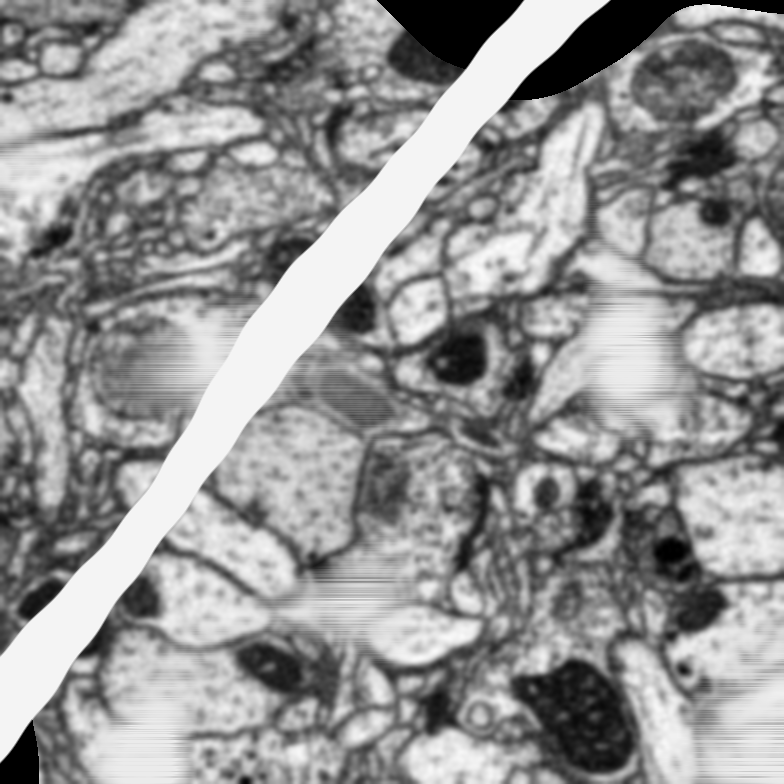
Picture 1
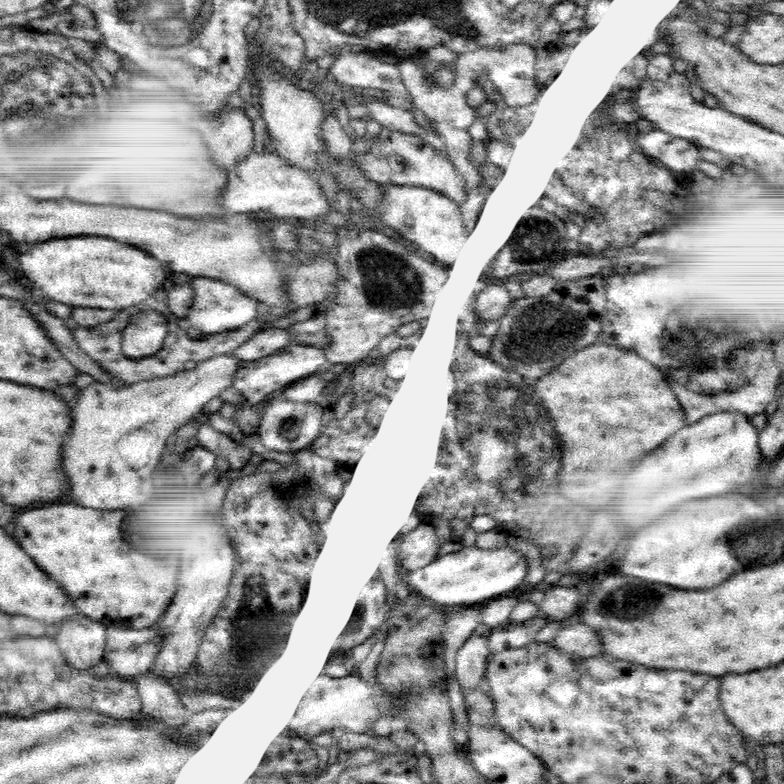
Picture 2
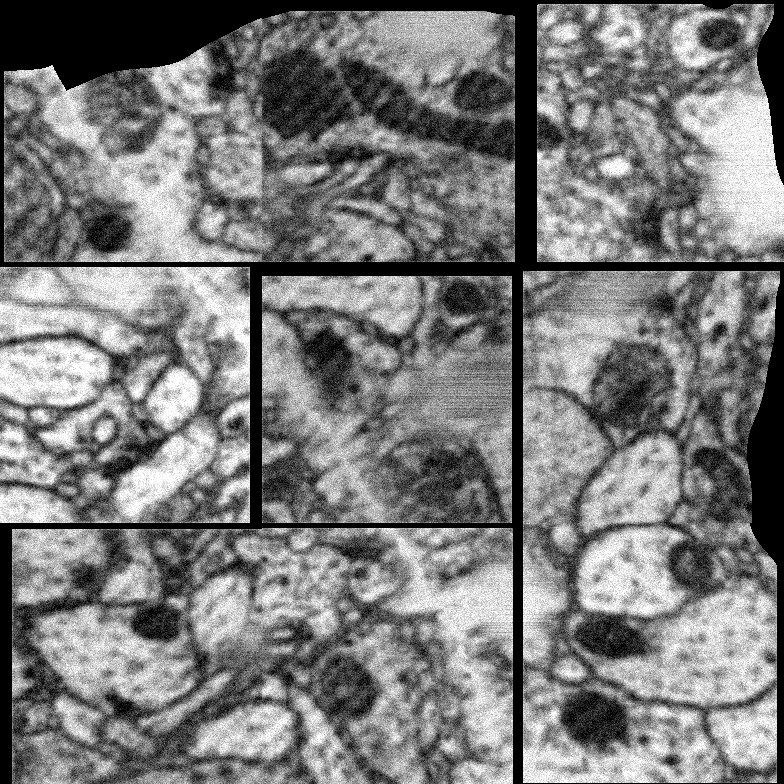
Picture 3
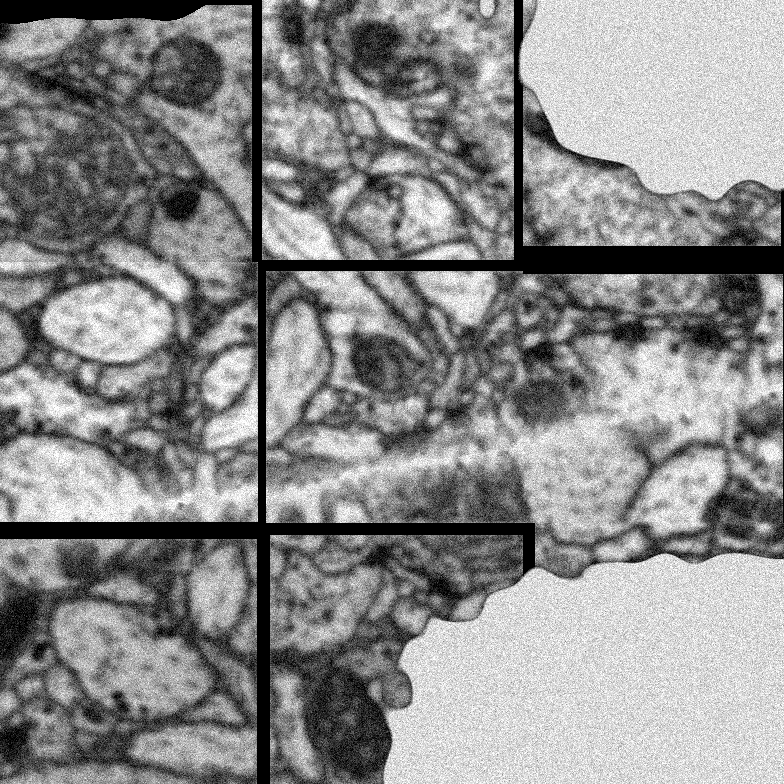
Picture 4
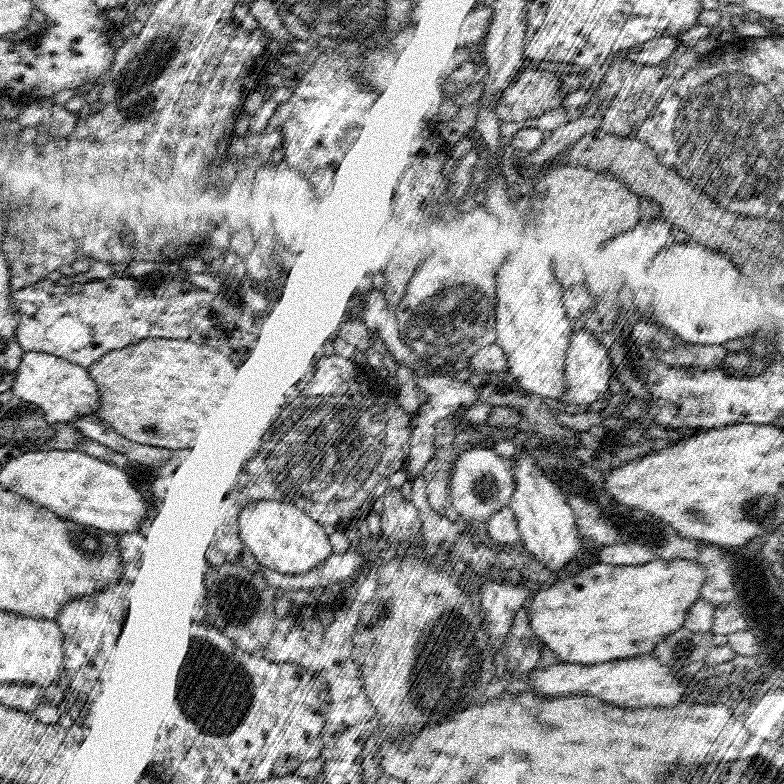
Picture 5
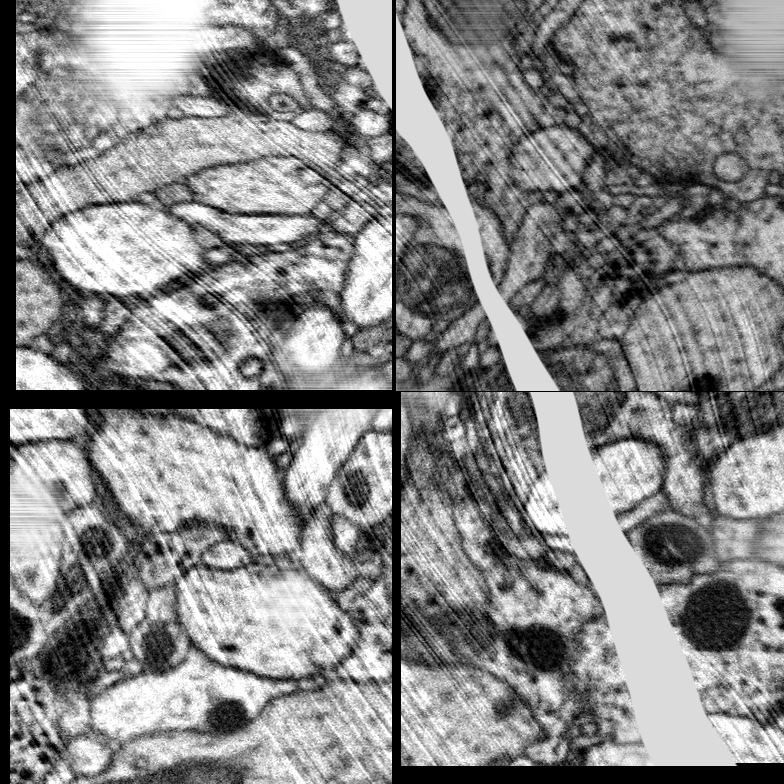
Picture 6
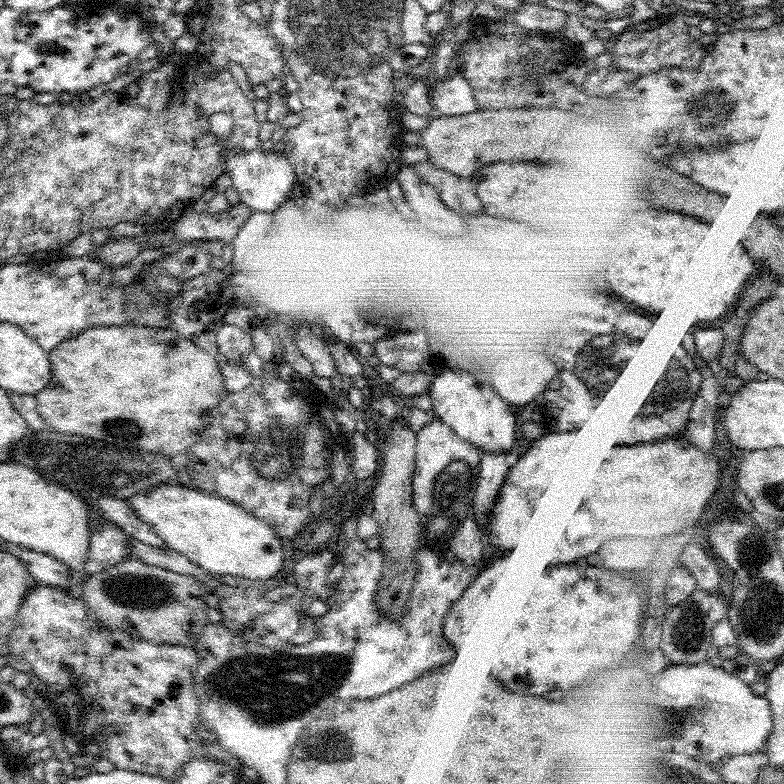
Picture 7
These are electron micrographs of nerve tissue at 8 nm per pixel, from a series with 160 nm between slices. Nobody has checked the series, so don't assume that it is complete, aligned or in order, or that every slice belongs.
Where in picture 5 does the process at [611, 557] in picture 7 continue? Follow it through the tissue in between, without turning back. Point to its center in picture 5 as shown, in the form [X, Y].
[630, 554]

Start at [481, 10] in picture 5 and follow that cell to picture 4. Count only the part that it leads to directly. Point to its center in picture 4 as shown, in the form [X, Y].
[394, 116]

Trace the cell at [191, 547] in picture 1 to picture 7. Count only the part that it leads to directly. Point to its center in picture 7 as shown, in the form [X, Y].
[18, 365]

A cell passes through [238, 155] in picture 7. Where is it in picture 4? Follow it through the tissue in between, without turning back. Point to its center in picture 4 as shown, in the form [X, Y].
[465, 286]

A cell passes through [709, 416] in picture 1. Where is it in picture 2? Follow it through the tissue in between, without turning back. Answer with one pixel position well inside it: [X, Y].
[102, 343]

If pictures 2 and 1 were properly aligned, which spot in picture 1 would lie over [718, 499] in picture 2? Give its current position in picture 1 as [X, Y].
[163, 553]

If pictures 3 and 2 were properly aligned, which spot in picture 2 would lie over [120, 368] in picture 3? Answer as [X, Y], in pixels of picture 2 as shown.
[172, 278]

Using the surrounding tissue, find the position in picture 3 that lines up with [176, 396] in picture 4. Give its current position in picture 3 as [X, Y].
[127, 432]

